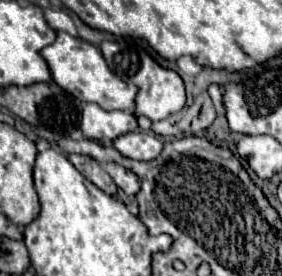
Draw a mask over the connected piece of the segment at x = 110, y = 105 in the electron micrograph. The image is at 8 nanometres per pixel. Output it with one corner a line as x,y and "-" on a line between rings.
56,32
56,40
40,50
40,56
46,60
52,80
66,92
70,92
74,98
82,100
82,102
94,102
104,110
134,110
134,96
138,92
138,88
134,88
134,84
126,84
122,80
118,80
118,76
114,76
100,50
80,38
70,36
68,32

